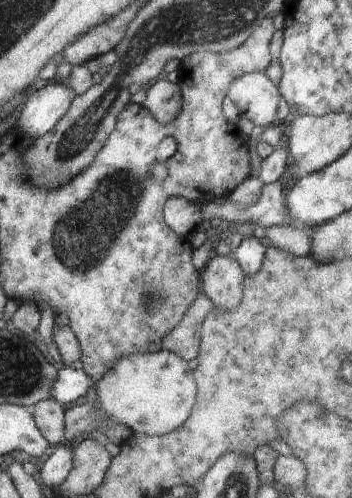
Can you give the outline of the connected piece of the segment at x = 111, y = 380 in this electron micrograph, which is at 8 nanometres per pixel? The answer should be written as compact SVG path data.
M161 349L121 356L95 383L97 401L81 403L64 413L64 439L75 441L98 431L99 424L124 425L134 433L165 435L189 417L196 400L194 369L176 353Z

